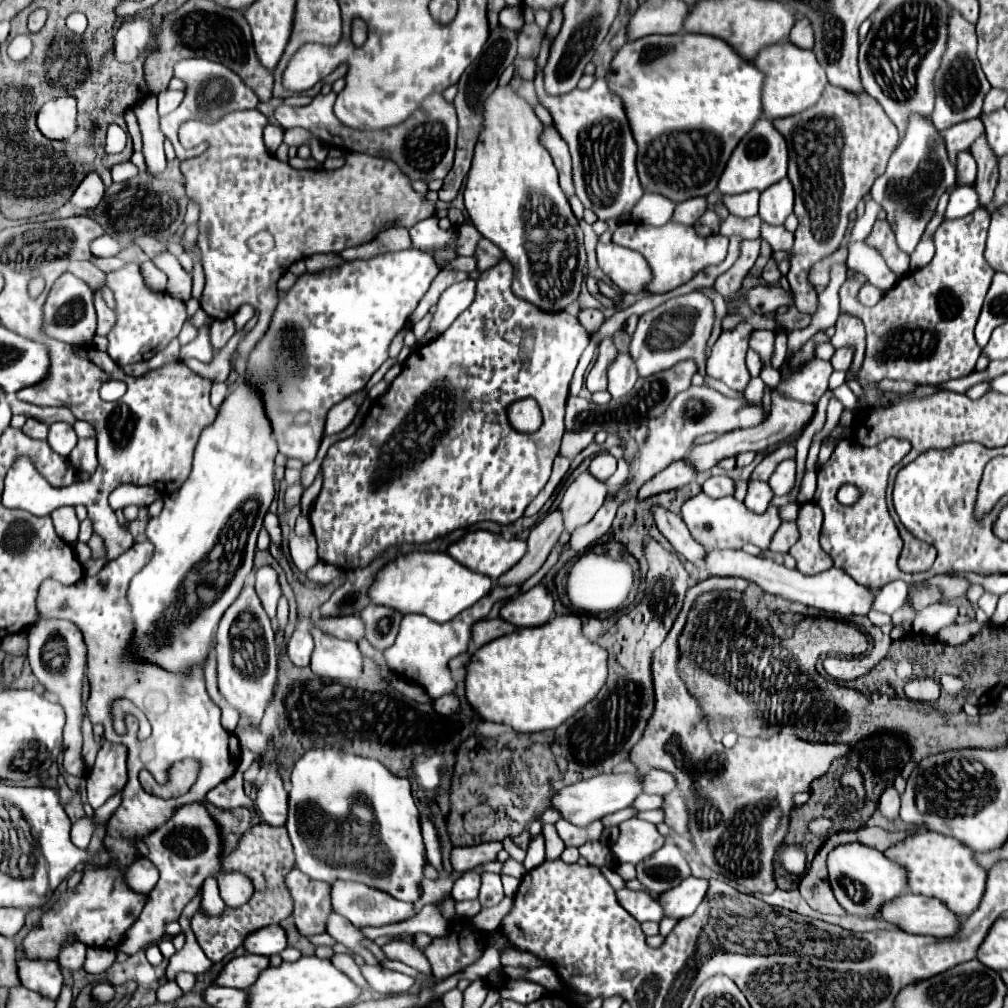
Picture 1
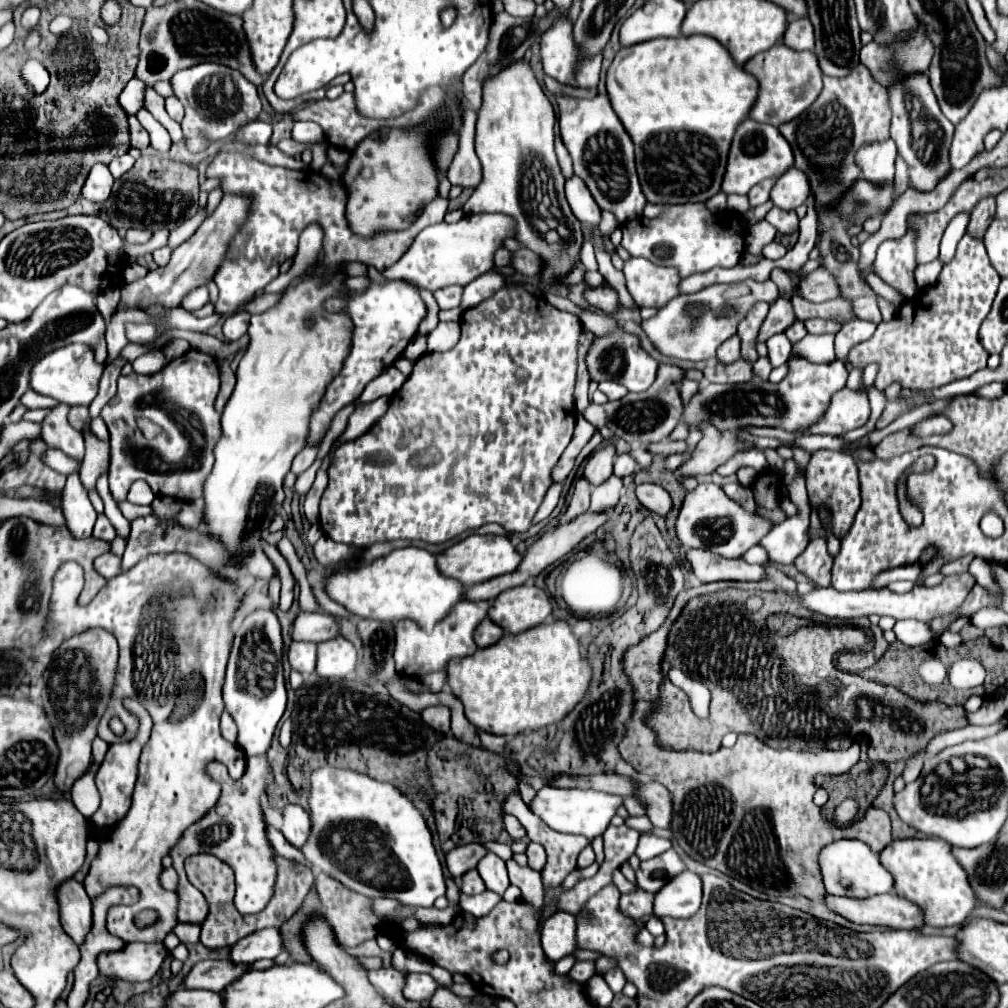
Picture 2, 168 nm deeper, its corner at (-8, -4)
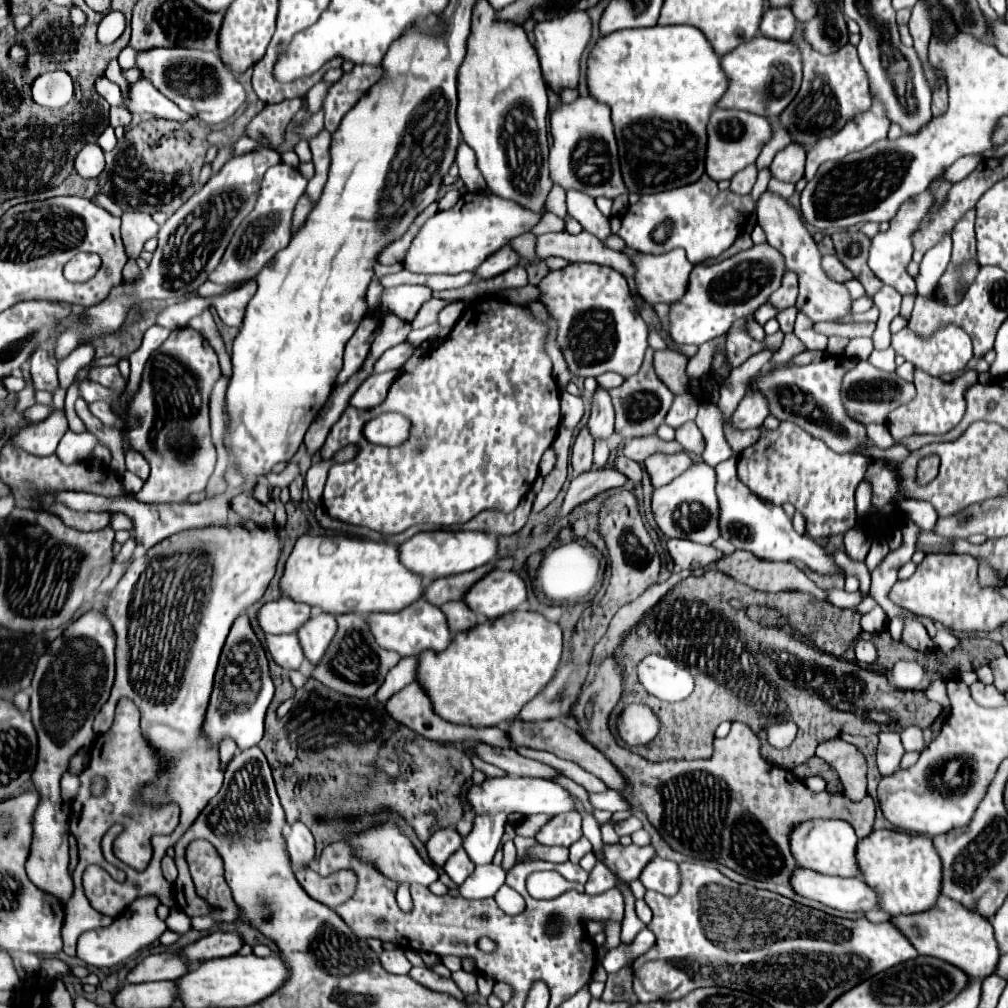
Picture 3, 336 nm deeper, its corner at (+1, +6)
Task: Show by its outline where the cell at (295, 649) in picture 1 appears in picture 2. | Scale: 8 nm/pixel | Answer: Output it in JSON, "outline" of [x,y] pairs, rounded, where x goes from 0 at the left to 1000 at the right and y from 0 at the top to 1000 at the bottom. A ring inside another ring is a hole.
{"outline":[[[290,637],[286,647],[288,661],[298,669],[310,669],[313,663],[313,639],[312,637]]]}

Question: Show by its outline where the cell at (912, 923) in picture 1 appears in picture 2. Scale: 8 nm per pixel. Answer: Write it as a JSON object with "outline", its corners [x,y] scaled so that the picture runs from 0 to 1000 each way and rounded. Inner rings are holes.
{"outline":[[[889,887],[863,889],[857,893],[837,891],[837,889],[819,889],[823,903],[841,911],[847,917],[865,917],[879,921],[897,921],[897,923],[915,923],[917,905],[907,895],[893,891]]]}

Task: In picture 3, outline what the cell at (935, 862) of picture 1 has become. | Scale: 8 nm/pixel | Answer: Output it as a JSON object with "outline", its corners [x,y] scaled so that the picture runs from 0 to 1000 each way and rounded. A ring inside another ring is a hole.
{"outline":[[[866,823],[850,837],[850,859],[858,877],[870,883],[870,899],[884,907],[906,907],[928,899],[934,885],[934,853],[922,829],[892,823]]]}

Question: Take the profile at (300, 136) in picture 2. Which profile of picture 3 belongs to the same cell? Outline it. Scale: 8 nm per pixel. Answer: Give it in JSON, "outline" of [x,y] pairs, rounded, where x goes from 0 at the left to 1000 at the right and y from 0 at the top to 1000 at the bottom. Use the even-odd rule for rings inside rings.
{"outline":[[[318,79],[316,83],[313,83],[313,85],[303,93],[307,111],[314,111],[314,109],[318,107],[318,101],[320,101],[320,95],[322,95],[324,87],[326,87],[326,81],[320,81],[320,79]]]}

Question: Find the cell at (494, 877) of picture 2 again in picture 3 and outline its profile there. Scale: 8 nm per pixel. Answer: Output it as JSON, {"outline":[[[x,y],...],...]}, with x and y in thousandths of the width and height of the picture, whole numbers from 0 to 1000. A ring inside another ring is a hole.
{"outline":[[[493,770],[493,772],[483,772],[475,780],[467,780],[463,786],[463,796],[467,798],[471,812],[469,812],[469,821],[461,829],[461,843],[465,851],[477,859],[477,857],[487,857],[493,841],[497,839],[497,829],[503,819],[503,812],[507,808],[535,808],[541,806],[545,810],[553,810],[559,806],[570,804],[566,788],[541,772],[509,772],[509,770]]]}

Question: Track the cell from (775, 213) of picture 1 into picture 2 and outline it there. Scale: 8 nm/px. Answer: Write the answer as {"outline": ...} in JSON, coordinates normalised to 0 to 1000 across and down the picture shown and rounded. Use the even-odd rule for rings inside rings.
{"outline":[[[786,165],[782,171],[778,171],[778,175],[770,179],[764,190],[764,198],[768,200],[770,206],[784,210],[784,208],[790,208],[794,202],[798,202],[802,192],[804,192],[804,185],[798,171],[792,171]]]}

